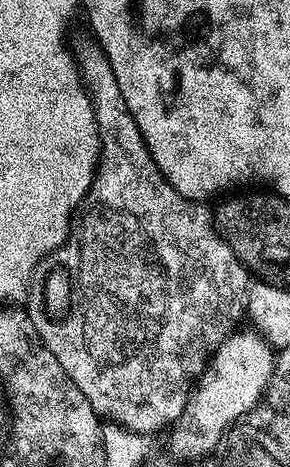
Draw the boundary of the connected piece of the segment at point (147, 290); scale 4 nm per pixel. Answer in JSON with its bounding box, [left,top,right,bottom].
[72,34,250,434]

